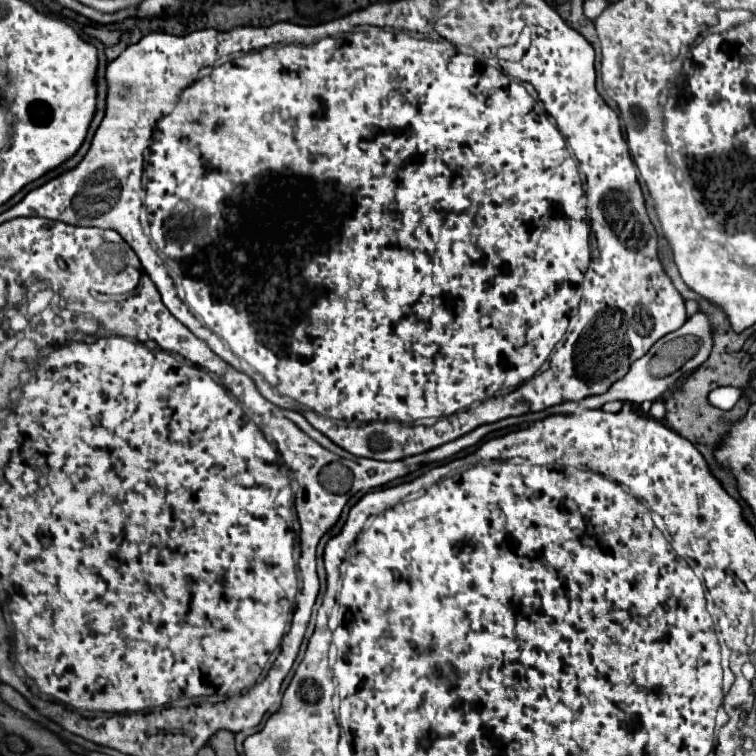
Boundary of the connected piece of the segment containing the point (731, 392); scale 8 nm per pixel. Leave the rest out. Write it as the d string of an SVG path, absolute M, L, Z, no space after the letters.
M724 386L724 388L716 388L714 392L710 392L708 400L710 400L710 404L714 404L714 406L718 406L722 410L730 410L736 404L736 400L740 398L740 394L742 394L740 388Z

